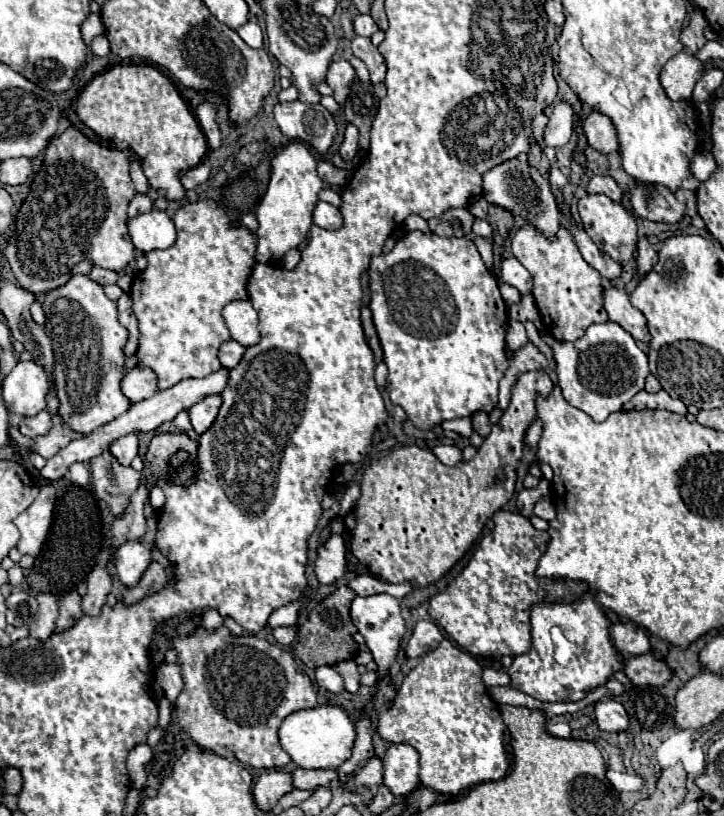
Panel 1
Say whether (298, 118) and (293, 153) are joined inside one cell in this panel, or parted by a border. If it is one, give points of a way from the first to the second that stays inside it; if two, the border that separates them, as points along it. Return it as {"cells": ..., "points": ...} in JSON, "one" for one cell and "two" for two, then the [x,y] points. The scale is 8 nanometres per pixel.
{"cells":"two","points":[[287,142],[298,141],[303,143],[303,145],[310,147],[310,150],[318,157]]}

